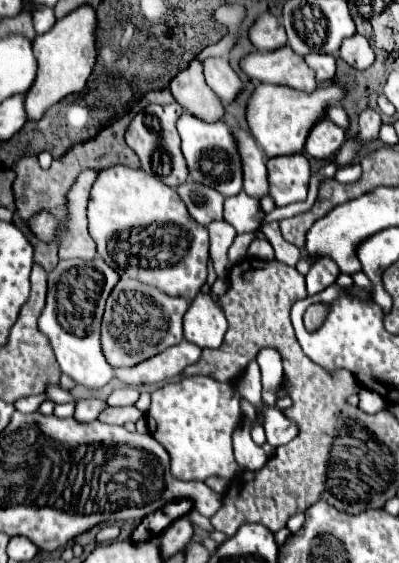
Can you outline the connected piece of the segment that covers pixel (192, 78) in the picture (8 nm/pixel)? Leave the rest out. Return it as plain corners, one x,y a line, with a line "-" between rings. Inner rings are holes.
199,59
191,61
191,65
171,81
169,91
189,113
203,117
205,121
219,121
225,115
225,105
205,83
203,61

